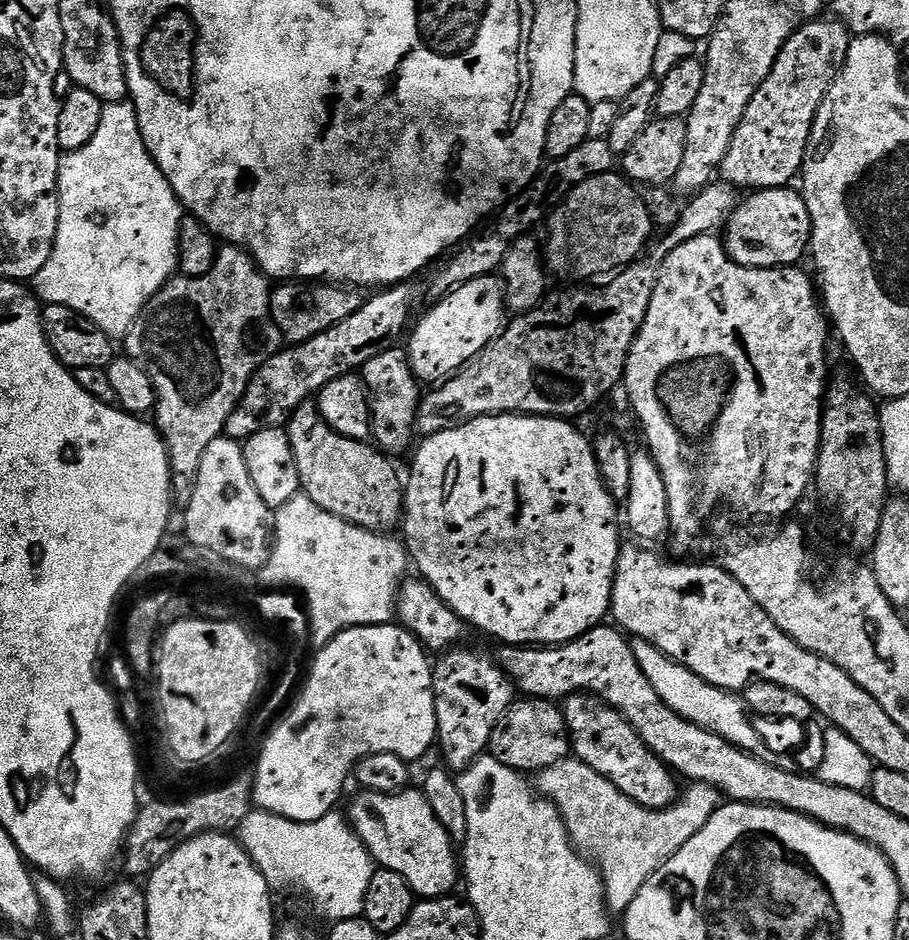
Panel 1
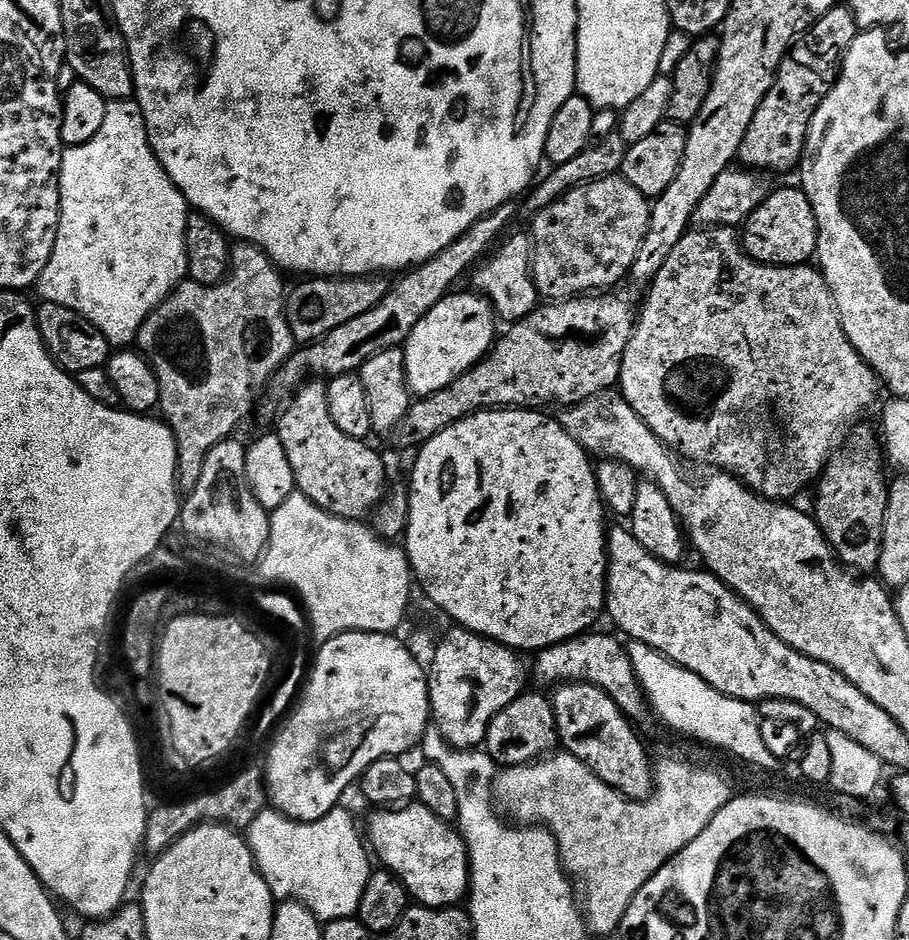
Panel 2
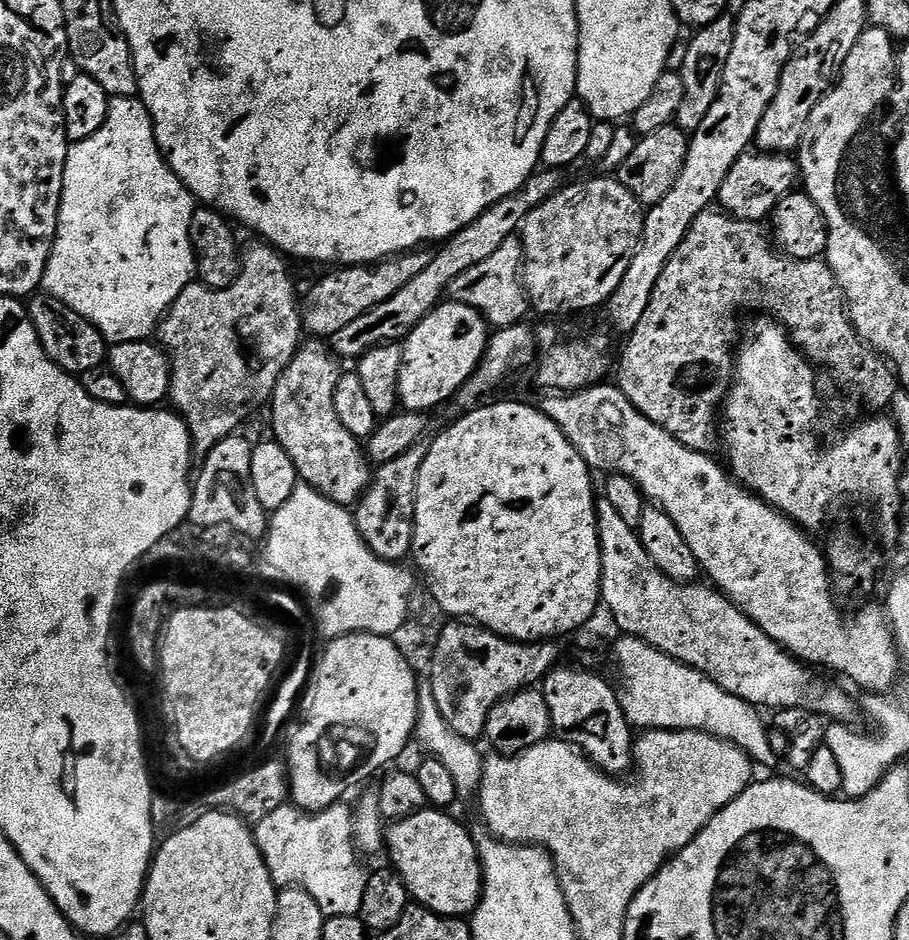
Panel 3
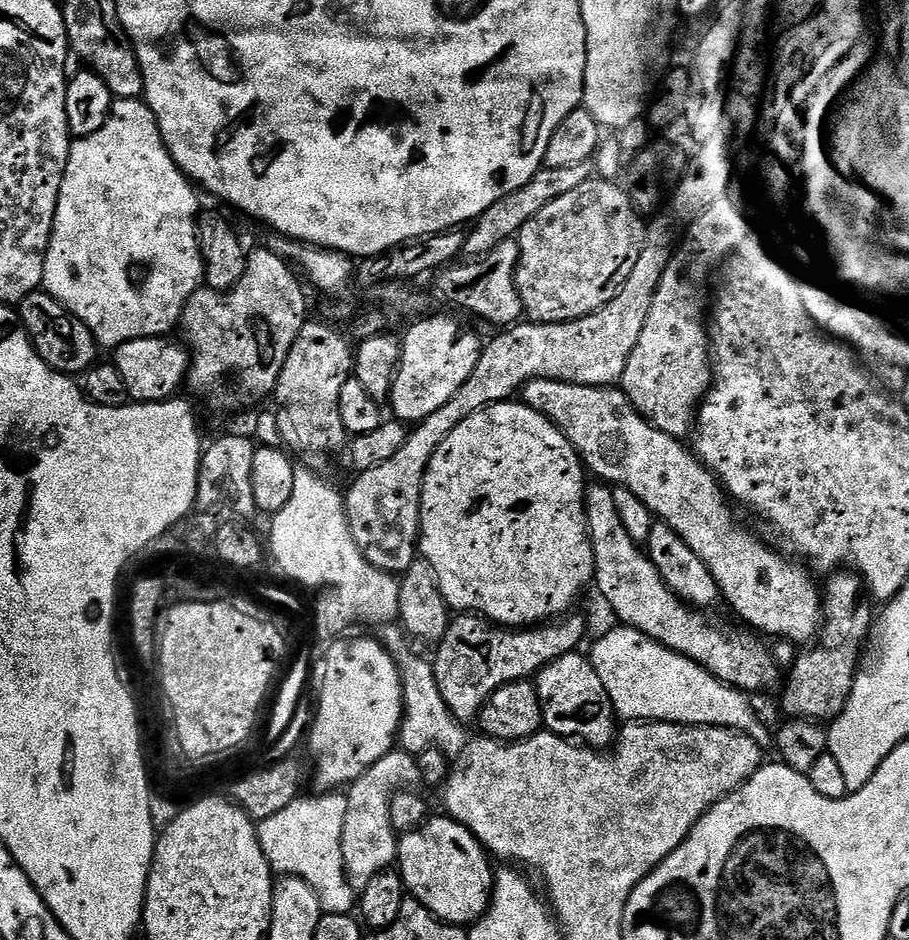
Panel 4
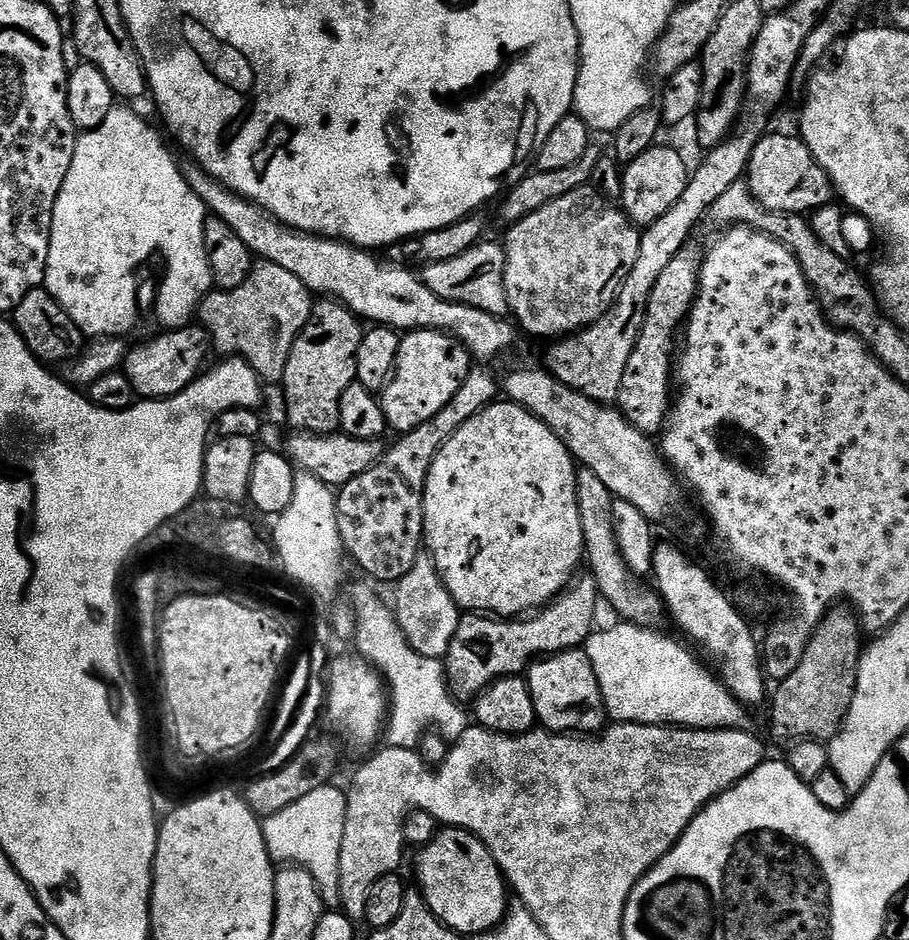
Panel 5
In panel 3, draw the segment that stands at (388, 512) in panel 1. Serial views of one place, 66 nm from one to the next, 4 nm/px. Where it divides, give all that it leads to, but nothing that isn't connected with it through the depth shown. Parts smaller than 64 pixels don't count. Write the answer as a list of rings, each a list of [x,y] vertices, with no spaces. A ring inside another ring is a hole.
[[[308,338],[296,349],[296,357],[286,366],[286,370],[278,378],[276,388],[272,391],[270,409],[272,408],[272,432],[275,443],[290,454],[290,462],[294,462],[296,475],[305,484],[321,492],[328,500],[345,506],[355,505],[363,496],[372,480],[373,469],[362,447],[361,441],[338,422],[338,410],[334,410],[334,390],[338,390],[338,382],[342,375],[341,361],[330,351],[329,345],[320,338]]]

